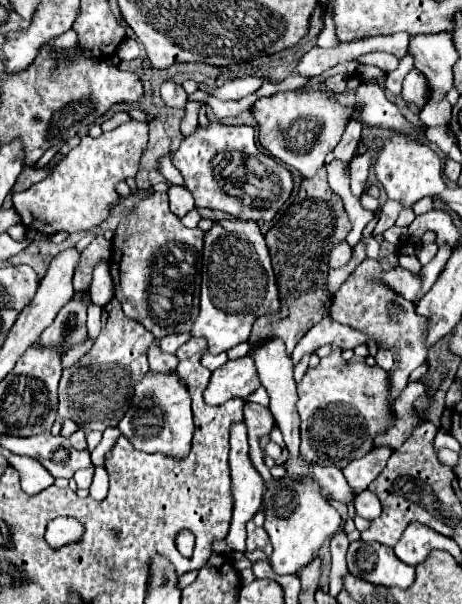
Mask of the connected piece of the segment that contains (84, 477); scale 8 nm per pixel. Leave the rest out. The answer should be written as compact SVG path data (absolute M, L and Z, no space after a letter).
M94 465L89 468L78 470L73 478L77 484L78 489L87 489L92 483L92 478L94 474Z

